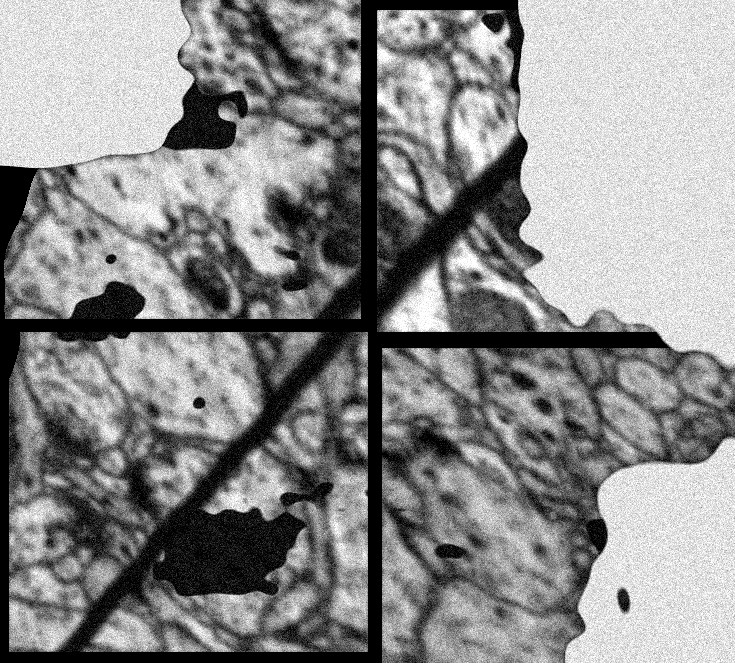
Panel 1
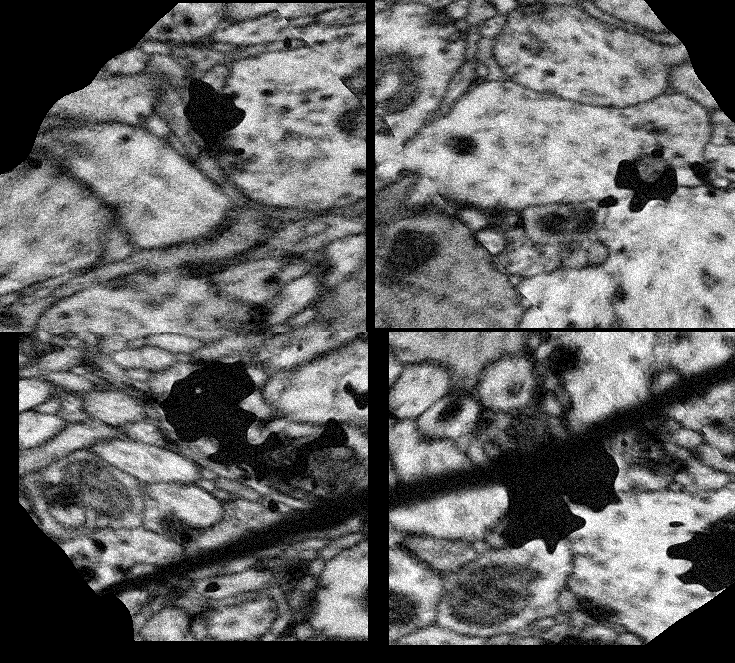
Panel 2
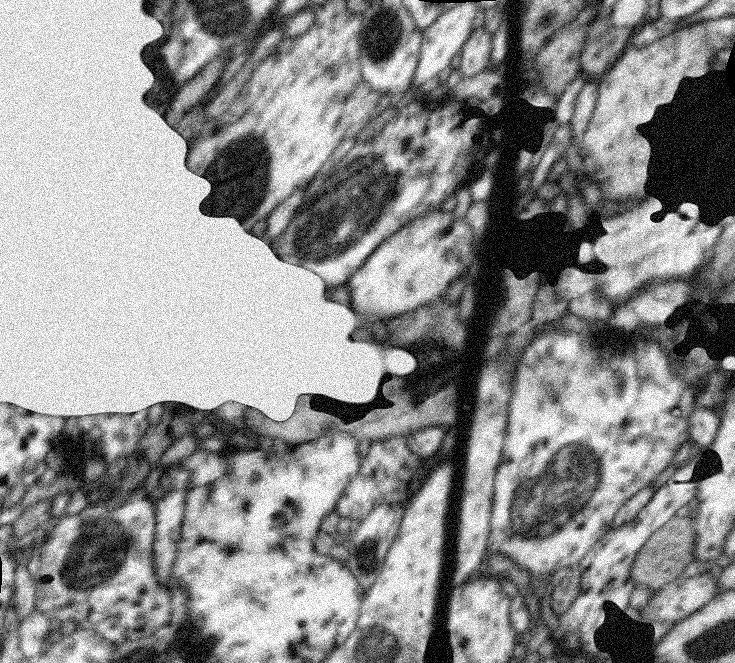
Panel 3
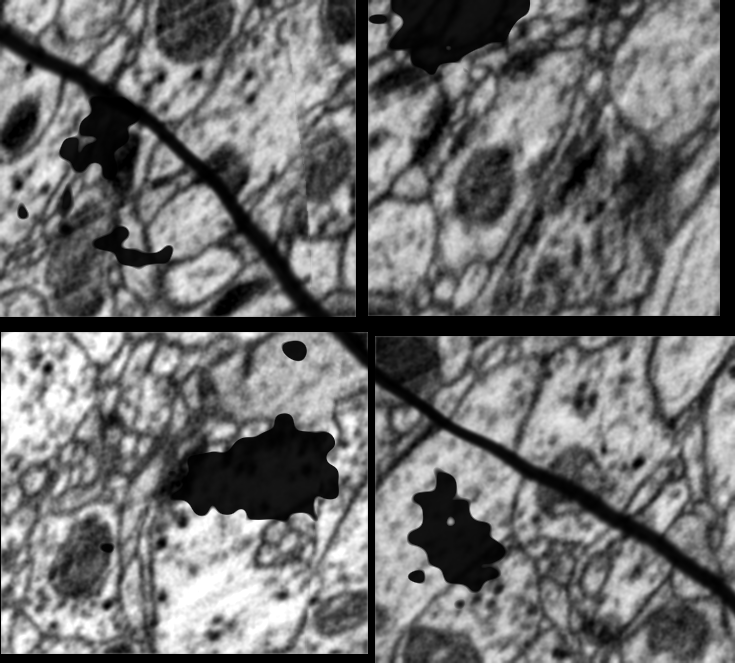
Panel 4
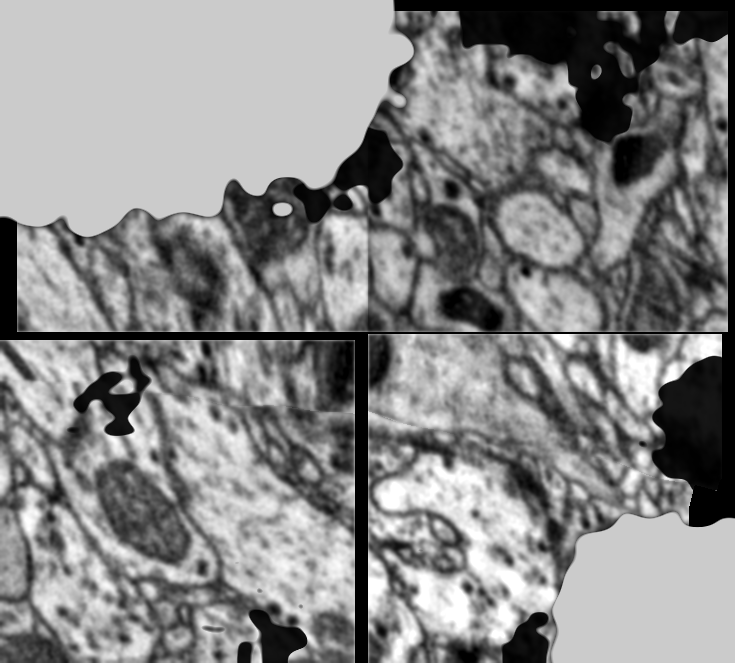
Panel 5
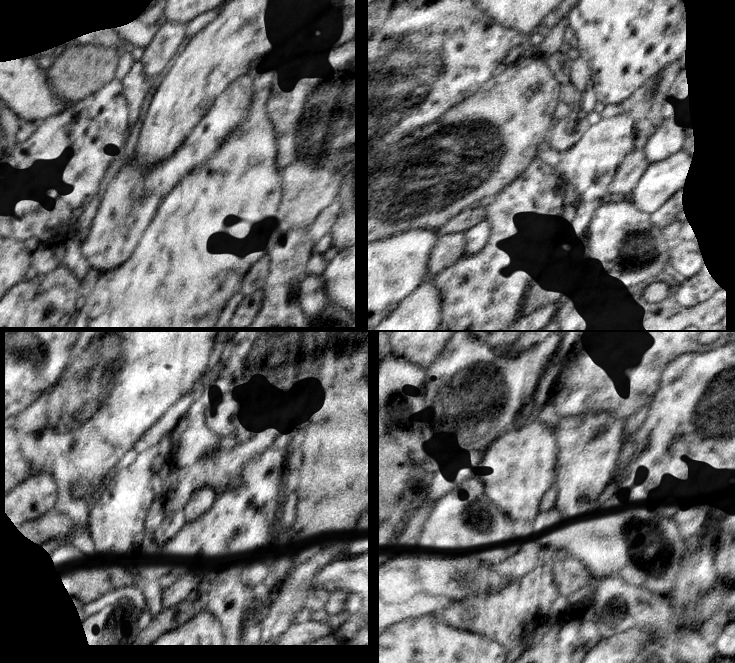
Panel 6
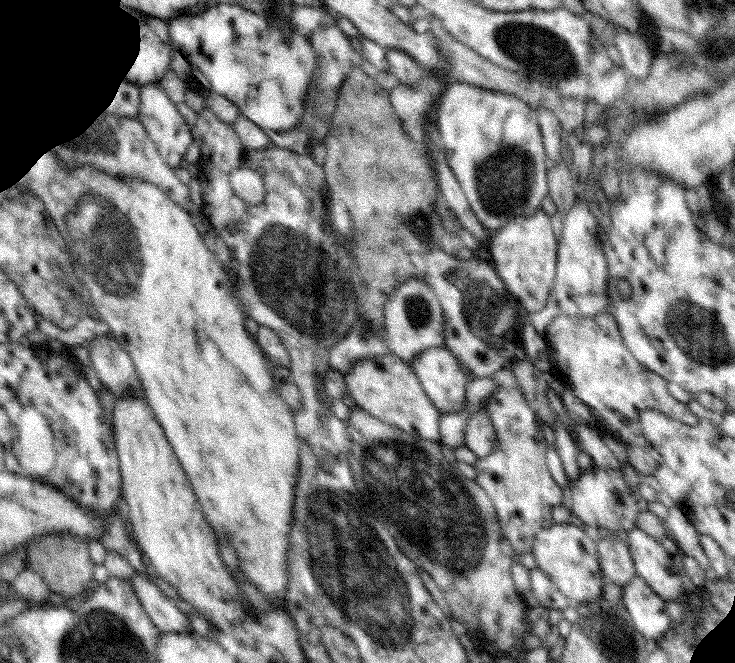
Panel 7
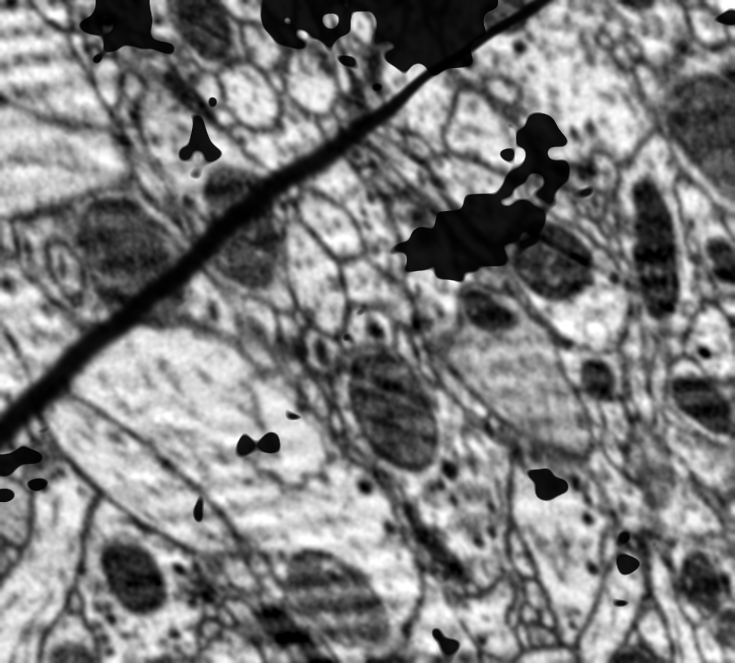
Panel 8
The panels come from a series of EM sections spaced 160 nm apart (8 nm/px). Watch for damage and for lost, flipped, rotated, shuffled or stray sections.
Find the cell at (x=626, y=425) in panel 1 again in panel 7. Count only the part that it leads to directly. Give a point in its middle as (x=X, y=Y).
(x=653, y=566)

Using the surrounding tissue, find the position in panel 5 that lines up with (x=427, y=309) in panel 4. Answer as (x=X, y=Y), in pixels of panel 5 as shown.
(x=290, y=346)

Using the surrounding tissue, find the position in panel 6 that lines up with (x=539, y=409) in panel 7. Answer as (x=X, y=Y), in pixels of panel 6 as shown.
(x=526, y=300)

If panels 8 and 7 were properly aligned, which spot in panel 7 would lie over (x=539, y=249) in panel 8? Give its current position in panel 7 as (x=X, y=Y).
(x=513, y=192)

